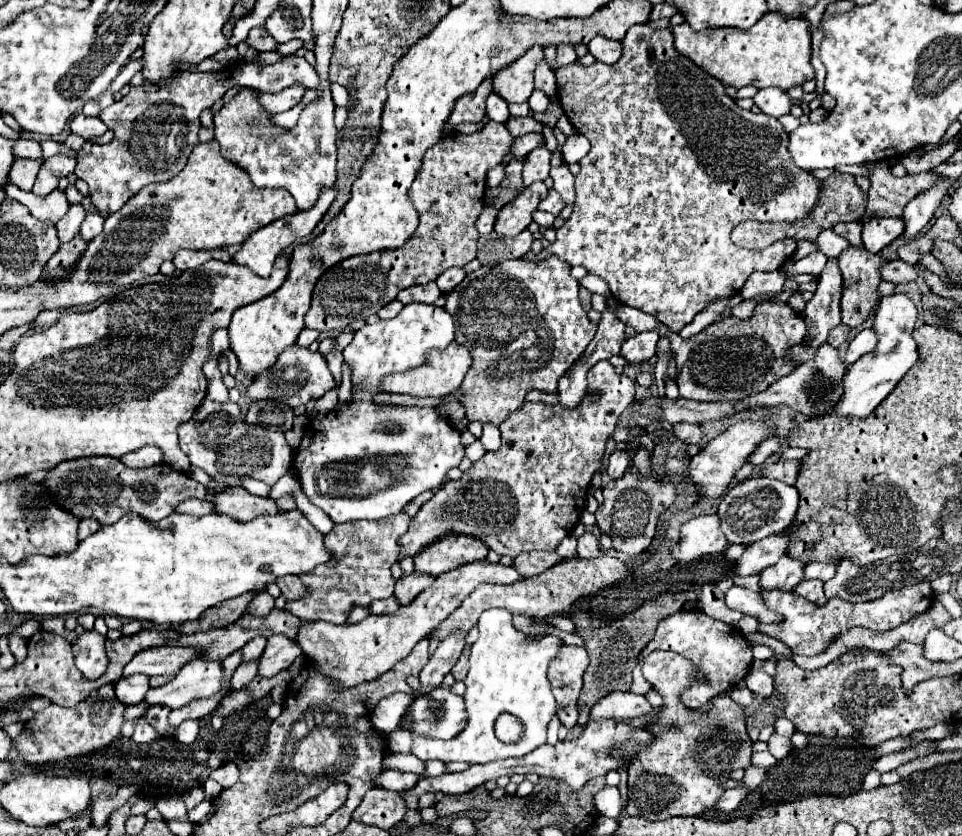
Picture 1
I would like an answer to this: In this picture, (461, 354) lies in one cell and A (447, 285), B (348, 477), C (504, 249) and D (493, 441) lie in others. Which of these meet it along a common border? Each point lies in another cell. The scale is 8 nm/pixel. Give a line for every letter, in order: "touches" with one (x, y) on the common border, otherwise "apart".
A: apart
B: touches (416, 367)
C: apart
D: apart

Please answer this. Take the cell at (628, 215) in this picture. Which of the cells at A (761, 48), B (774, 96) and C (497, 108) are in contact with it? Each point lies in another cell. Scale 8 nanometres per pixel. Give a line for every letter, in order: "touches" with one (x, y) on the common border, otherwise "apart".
A: touches (691, 60)
B: touches (770, 115)
C: apart

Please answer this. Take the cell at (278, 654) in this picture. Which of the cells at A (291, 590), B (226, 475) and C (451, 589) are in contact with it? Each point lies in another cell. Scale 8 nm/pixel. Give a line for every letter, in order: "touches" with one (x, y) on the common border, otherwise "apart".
A: apart
B: apart
C: touches (299, 646)

